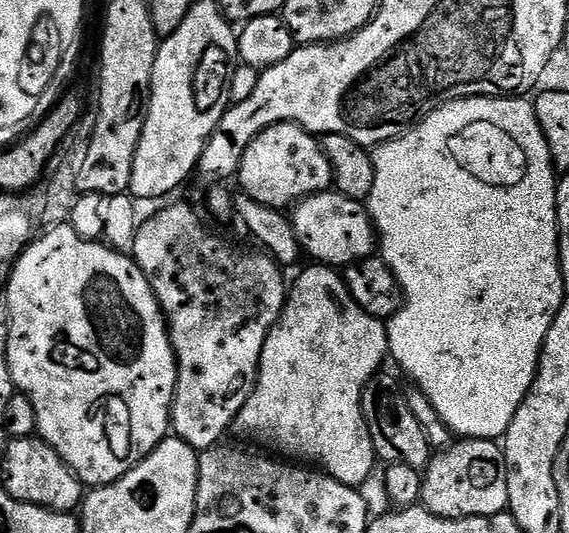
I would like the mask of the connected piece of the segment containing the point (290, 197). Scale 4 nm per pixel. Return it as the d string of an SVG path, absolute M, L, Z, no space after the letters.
M294 123L270 125L255 136L253 143L245 147L238 181L238 188L257 203L280 211L286 210L286 205L291 207L305 197L312 197L314 193L326 193L333 185L329 159L320 138Z

